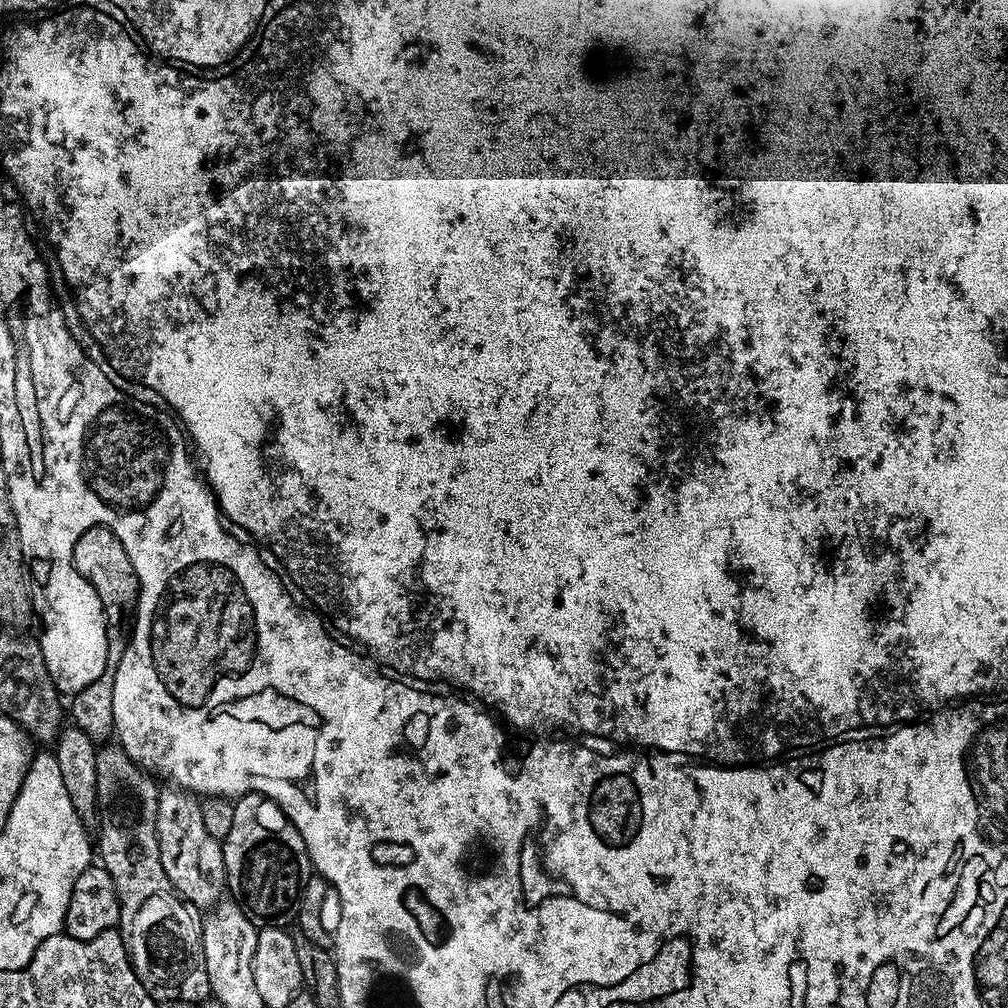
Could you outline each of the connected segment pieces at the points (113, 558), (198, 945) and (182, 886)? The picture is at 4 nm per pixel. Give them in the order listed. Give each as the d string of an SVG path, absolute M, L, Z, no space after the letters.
M107 526L86 530L86 534L78 538L74 546L74 566L78 574L82 574L82 578L86 578L90 586L94 586L104 607L104 617L108 623L108 653L106 670L102 670L102 678L90 682L86 690L77 692L71 697L71 723L84 731L91 740L104 742L114 732L114 678L122 662L122 654L128 645L130 625L133 623L136 610L136 598L140 595L140 583L134 574L134 562L130 562L130 554L126 554L126 546L122 546L122 542Z
M171 891L154 894L143 902L135 915L134 930L126 940L132 968L142 986L153 1001L181 1000L184 1004L196 1004L209 999L206 954L204 953L204 929L196 932L192 916L180 908L182 899Z
M175 786L165 787L158 798L158 849L161 851L162 869L166 870L171 887L183 899L189 901L199 910L211 910L226 892L226 877L224 874L224 849L221 841L215 840L206 830L202 822L200 800L191 792L185 792Z

